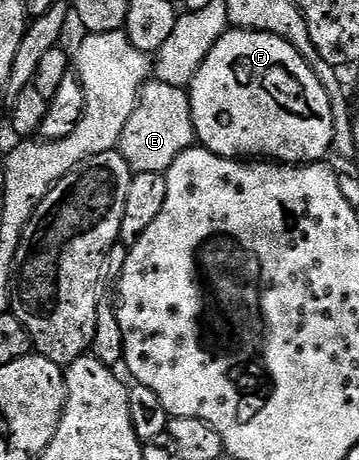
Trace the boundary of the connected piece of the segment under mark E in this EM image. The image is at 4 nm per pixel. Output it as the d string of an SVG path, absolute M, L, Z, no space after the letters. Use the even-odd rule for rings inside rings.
M157 79L147 80L120 142L122 158L129 163L131 170L134 173L165 173L195 141L189 92L181 85L169 85Z

